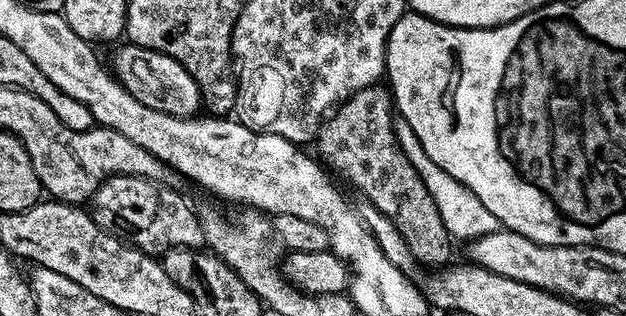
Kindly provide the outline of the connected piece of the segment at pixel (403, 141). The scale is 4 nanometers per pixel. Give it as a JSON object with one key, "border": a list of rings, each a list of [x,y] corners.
{"border":[[[398,114],[394,115],[392,120],[399,148],[409,158],[409,162],[414,166],[416,174],[425,182],[430,197],[437,204],[438,213],[441,214],[441,222],[444,223],[452,239],[459,240],[461,238],[464,242],[470,242],[485,234],[500,231],[502,227],[500,220],[489,213],[489,210],[482,205],[481,200],[463,183],[457,182],[452,175],[447,174],[445,170],[441,169],[441,166],[437,165],[437,162],[433,162],[433,158],[430,158],[429,154],[425,152],[424,147],[421,146],[421,142],[417,139],[417,134],[409,126],[409,122],[405,121],[405,118]]]}

